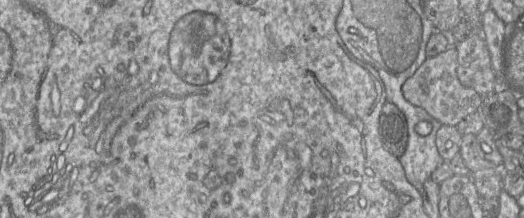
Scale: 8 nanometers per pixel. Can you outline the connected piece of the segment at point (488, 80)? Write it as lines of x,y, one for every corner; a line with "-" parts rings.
473,32
463,41
457,42
455,48
460,83
480,96
492,92
497,87
497,77
481,32

